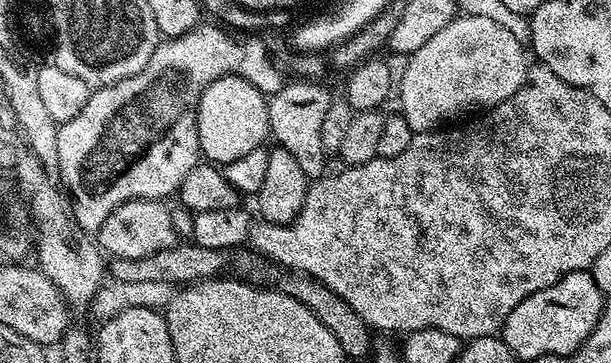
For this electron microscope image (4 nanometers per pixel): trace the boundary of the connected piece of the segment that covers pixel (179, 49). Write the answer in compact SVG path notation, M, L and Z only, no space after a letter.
M199 25L185 35L165 38L137 75L126 77L109 87L95 88L77 115L57 126L60 182L63 190L70 194L76 209L76 220L82 230L96 233L106 217L124 202L132 199L164 201L167 195L172 197L177 194L183 178L202 159L196 110L200 94L211 83L227 75L237 75L250 81L250 85L254 85L265 97L271 97L285 85L285 76L281 68L273 63L272 52L263 38L240 37L236 43L235 34L229 33L223 26L213 26Z

